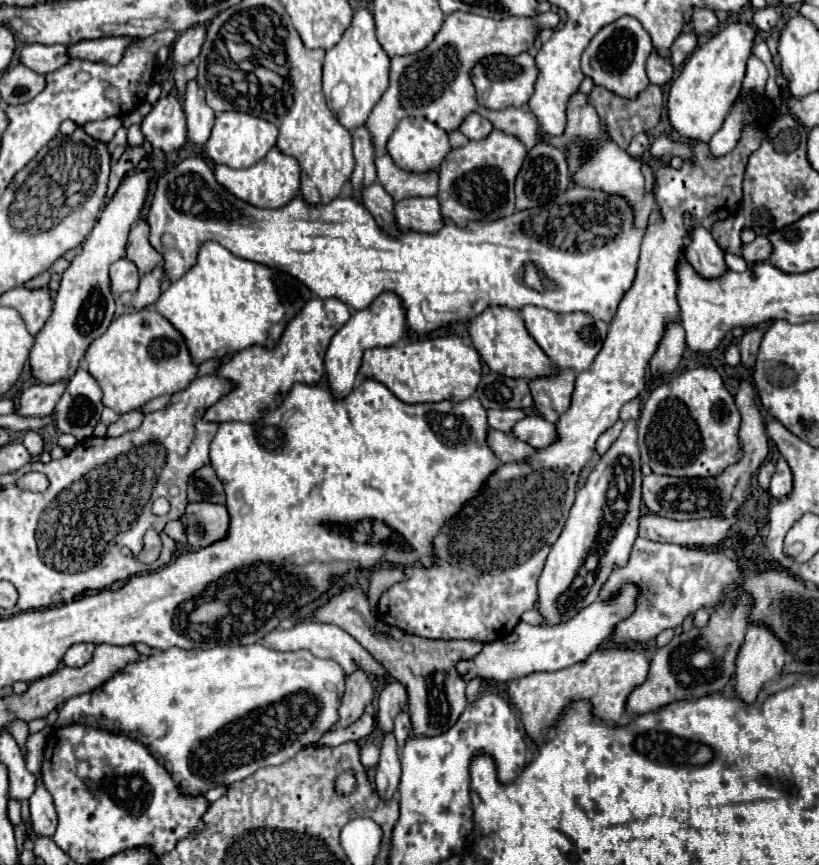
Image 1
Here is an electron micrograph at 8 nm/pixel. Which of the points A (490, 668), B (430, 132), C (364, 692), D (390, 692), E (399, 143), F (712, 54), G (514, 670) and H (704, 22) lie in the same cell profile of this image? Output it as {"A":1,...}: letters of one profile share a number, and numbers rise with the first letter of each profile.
{"A":1,"B":2,"C":3,"D":4,"E":2,"F":5,"G":1,"H":6}

